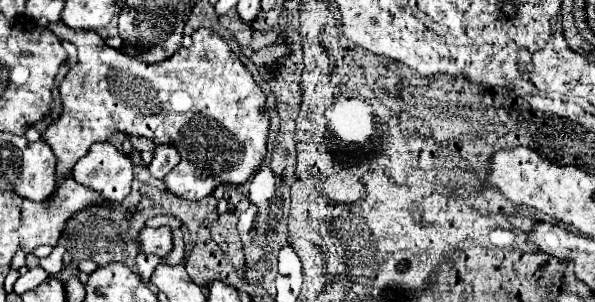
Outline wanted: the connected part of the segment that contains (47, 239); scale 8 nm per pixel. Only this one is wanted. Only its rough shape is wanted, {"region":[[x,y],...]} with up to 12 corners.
{"region":[[64,176],[44,202],[24,199],[20,248],[56,246],[64,222],[96,192]]}

